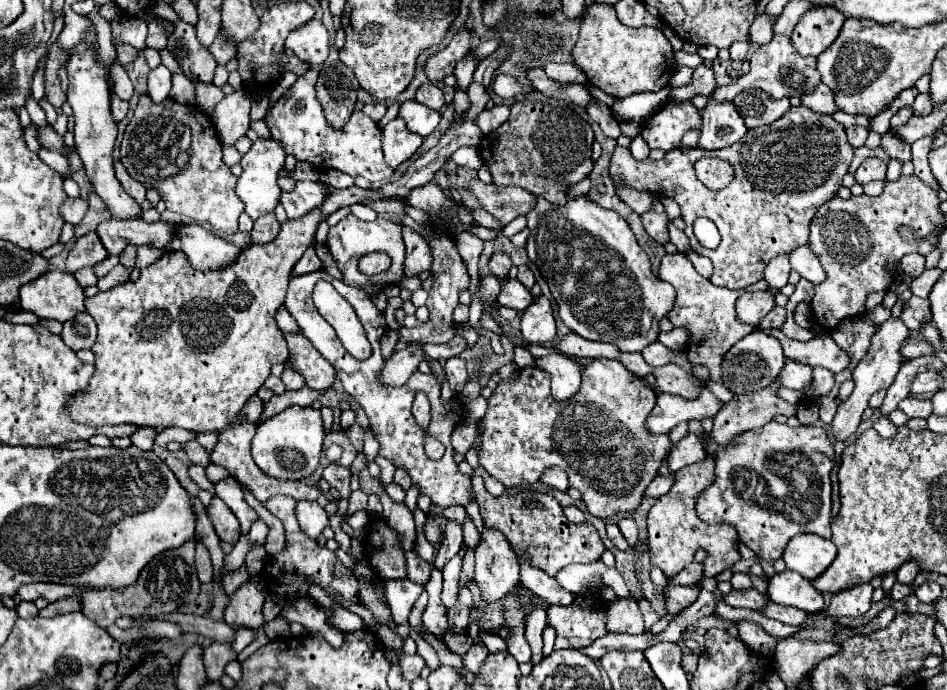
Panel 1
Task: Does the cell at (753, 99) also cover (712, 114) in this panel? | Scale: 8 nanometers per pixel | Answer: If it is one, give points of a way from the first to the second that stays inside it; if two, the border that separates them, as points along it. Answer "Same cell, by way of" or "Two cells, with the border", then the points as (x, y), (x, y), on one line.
Two cells, with the border (732, 101), (734, 103), (734, 106), (736, 106), (737, 108), (738, 114), (744, 119), (744, 124), (749, 129)

